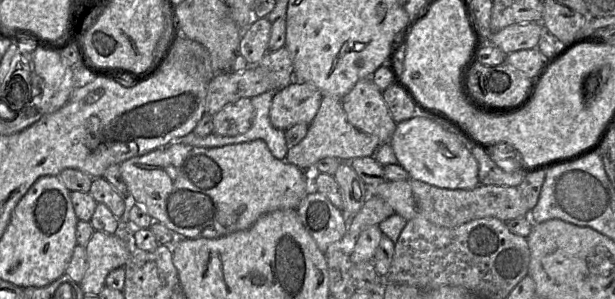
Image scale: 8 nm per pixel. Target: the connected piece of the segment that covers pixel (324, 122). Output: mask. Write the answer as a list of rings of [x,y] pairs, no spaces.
[[[324,95],[316,116],[309,124],[306,136],[288,149],[285,161],[301,170],[315,169],[315,164],[326,157],[335,157],[342,162],[350,162],[361,157],[374,157],[380,145],[375,136],[358,130],[347,120],[341,99]]]

